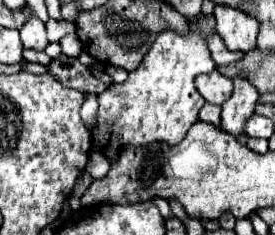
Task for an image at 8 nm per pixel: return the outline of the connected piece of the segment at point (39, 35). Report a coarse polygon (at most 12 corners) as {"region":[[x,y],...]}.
{"region":[[37,16],[21,28],[25,50],[45,50],[45,24]]}

